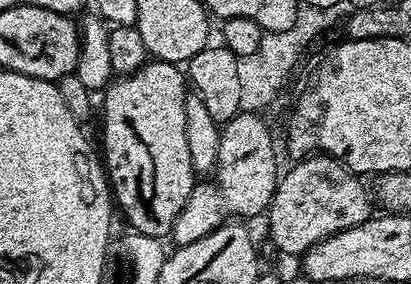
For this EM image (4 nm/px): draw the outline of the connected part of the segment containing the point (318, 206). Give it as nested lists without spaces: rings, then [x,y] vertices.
[[[320,152],[314,153],[312,156],[306,156],[300,160],[293,162],[291,172],[287,172],[286,175],[278,177],[277,187],[273,193],[273,198],[269,202],[269,209],[267,211],[267,219],[269,218],[269,238],[282,250],[285,254],[297,254],[297,256],[304,256],[306,252],[313,247],[317,242],[327,240],[331,236],[335,236],[339,232],[343,232],[347,228],[355,228],[355,224],[363,224],[371,217],[371,210],[369,210],[369,198],[371,202],[371,196],[365,192],[364,188],[361,187],[362,179],[358,175],[354,174],[353,171],[347,169],[342,162],[337,161],[335,158],[330,158],[329,155]]]

